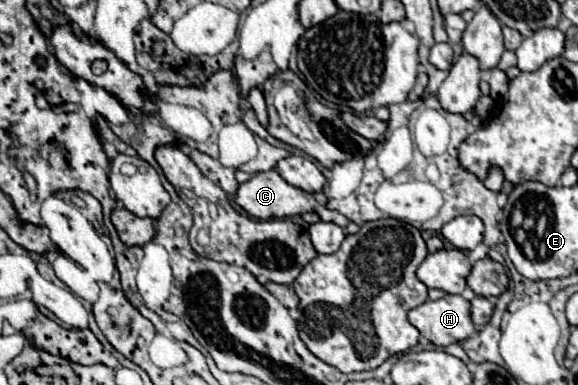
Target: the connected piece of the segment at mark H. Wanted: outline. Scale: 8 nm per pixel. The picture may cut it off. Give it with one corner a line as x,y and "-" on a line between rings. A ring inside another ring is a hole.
444,295
438,301
426,301
408,313
410,323
436,347
464,341
476,329
470,319
470,301
462,295

